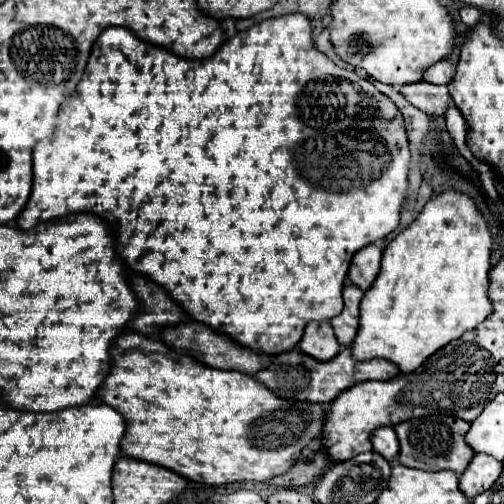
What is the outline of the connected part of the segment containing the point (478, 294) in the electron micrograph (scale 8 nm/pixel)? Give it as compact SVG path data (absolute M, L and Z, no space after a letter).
M446 191L430 199L418 219L384 249L382 269L360 303L360 329L352 341L354 359L366 361L380 357L392 361L400 373L412 373L432 353L482 323L492 313L492 303L488 299L490 251L490 231L468 195Z

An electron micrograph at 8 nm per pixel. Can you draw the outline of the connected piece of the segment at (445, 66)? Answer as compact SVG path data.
M438 61L424 71L422 81L434 83L434 85L448 85L452 75L454 75L454 67L448 61Z

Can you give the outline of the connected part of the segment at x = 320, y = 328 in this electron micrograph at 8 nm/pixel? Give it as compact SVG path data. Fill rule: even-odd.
M310 321L304 329L304 337L300 341L300 351L318 359L318 361L330 361L338 355L340 345L334 337L332 325L328 321Z

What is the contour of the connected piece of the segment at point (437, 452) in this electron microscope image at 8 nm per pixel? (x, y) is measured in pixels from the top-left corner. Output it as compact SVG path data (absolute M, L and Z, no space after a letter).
M420 417L402 421L396 427L396 435L400 441L400 453L398 461L406 467L424 469L424 471L444 471L450 469L454 473L464 473L470 459L474 457L474 451L466 445L464 435L470 429L470 423L458 417Z

